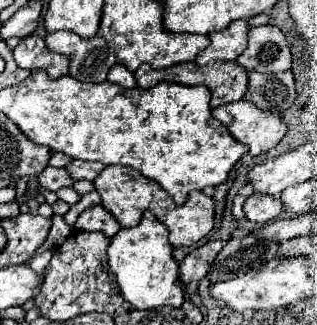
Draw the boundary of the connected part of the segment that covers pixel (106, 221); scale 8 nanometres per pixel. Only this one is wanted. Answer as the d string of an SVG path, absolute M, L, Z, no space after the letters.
M92 205L80 213L74 229L76 231L100 231L106 237L112 237L120 229L120 225L110 215L110 211L106 211L102 205Z

